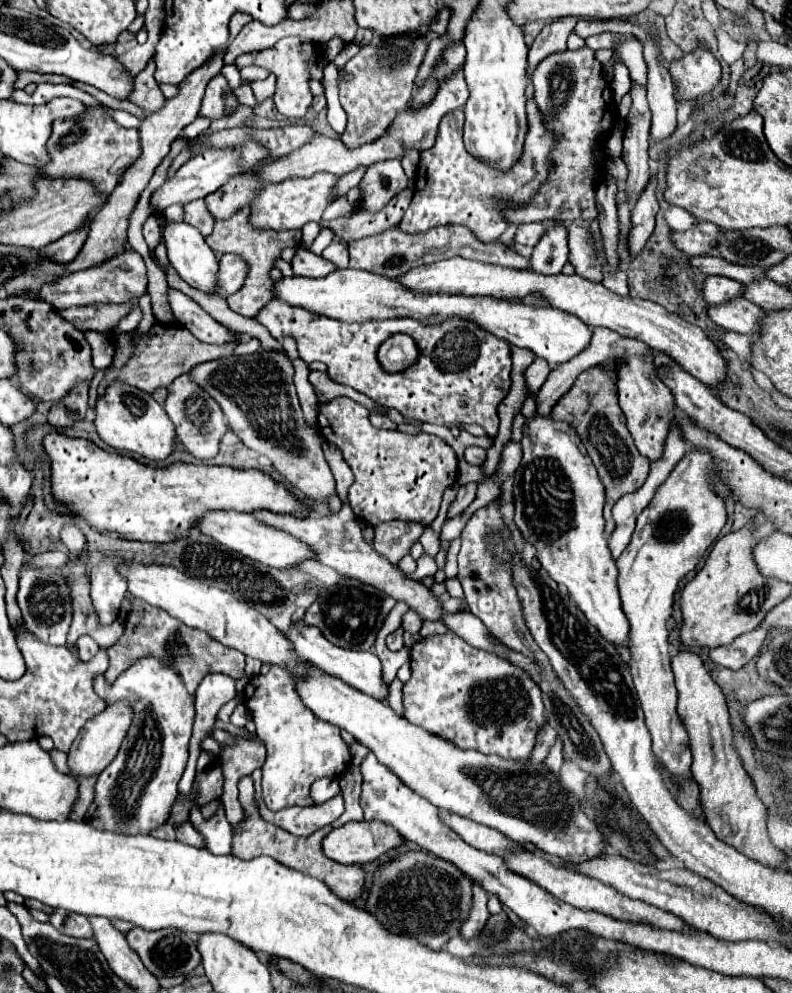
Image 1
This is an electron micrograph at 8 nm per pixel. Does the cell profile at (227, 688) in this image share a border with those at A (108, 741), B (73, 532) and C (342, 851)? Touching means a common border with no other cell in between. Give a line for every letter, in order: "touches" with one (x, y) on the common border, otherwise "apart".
A: apart
B: apart
C: apart

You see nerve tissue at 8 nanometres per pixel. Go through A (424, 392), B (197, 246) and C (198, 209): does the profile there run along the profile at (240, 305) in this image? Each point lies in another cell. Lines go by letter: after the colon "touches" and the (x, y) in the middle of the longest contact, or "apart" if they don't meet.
A: touches (261, 308)
B: touches (211, 248)
C: touches (212, 230)

